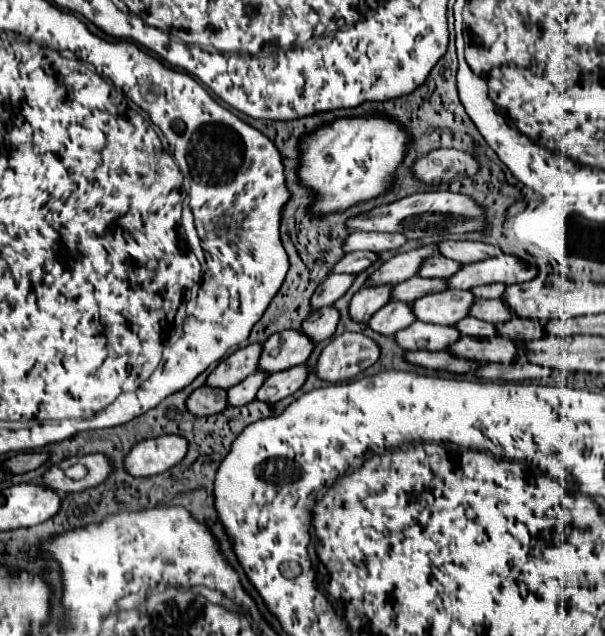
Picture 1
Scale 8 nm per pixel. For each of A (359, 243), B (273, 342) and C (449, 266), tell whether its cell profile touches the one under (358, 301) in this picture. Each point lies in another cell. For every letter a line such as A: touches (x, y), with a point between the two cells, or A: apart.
A: apart
B: apart
C: apart

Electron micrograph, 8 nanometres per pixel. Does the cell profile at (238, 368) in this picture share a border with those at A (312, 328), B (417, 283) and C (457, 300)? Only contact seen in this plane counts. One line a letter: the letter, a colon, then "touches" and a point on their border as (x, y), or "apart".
A: apart
B: apart
C: apart

